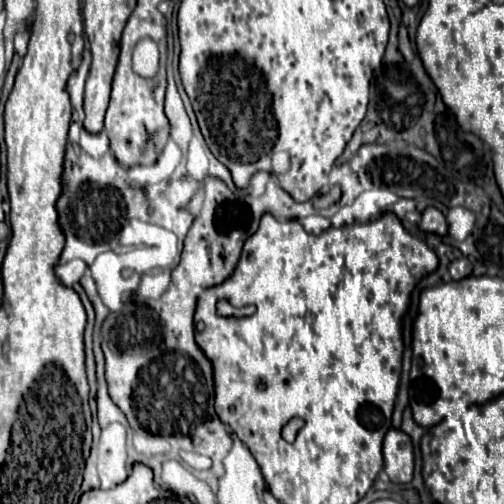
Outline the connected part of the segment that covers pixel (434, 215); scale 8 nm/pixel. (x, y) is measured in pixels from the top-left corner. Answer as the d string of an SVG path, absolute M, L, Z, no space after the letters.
M432 206L422 212L422 218L418 222L418 228L422 232L434 232L434 234L440 234L440 236L444 236L448 232L448 224L446 224L444 214L440 210L432 208Z

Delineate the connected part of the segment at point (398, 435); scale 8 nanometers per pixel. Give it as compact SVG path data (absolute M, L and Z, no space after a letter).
M390 428L384 438L384 470L394 484L408 484L414 474L414 446L406 432Z

